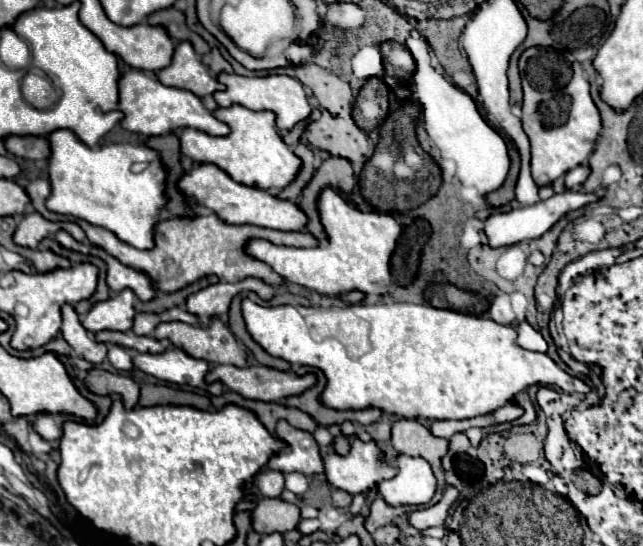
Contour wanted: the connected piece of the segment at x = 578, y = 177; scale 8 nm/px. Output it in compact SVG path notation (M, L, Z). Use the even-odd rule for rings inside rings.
M577 166L577 168L573 168L573 170L569 170L567 174L565 174L565 186L567 188L575 188L575 186L581 186L585 180L587 180L587 176L589 176L589 166Z

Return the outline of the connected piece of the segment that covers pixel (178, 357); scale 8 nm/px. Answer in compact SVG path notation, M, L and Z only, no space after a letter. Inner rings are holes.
M167 350L163 354L135 354L133 358L135 368L143 370L145 374L155 376L157 380L171 382L171 384L189 384L211 394L219 394L223 386L219 382L205 384L205 374L209 372L209 364L205 360L197 360L187 356L183 350Z

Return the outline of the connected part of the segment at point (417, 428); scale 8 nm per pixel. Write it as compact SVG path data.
M397 420L391 430L391 444L399 454L423 456L427 462L433 462L433 470L437 478L437 492L433 498L433 504L435 504L445 490L441 456L447 452L447 440L433 436L417 420Z

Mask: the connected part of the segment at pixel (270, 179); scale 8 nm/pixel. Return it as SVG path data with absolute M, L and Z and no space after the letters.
M229 106L229 108L217 108L213 116L221 122L225 122L231 132L227 136L211 136L201 130L185 128L179 134L181 142L181 154L189 156L195 162L209 162L219 166L223 172L229 174L231 180L245 184L245 186L255 186L265 192L279 192L285 188L297 174L301 160L293 154L293 150L281 140L281 136L275 130L275 114L269 110L249 110L243 106Z

